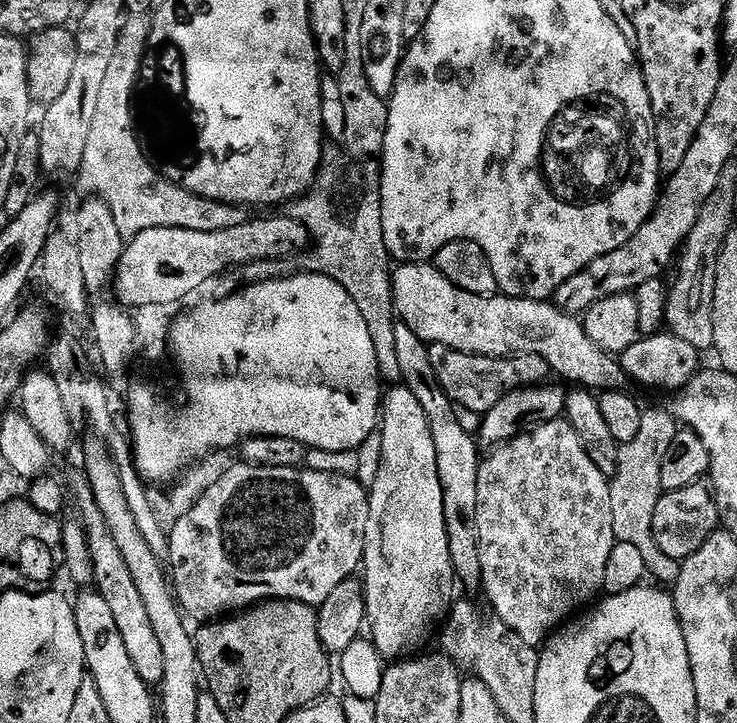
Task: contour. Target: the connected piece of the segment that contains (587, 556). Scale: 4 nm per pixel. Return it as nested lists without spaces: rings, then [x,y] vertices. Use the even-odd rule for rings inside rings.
[[[566,418],[537,423],[531,430],[521,431],[508,443],[489,452],[492,453],[481,459],[478,470],[476,529],[482,562],[482,592],[496,607],[495,619],[514,630],[522,642],[540,646],[573,613],[583,609],[596,591],[603,589],[606,561],[618,543],[611,514],[610,480],[590,462],[578,430],[574,430]]]

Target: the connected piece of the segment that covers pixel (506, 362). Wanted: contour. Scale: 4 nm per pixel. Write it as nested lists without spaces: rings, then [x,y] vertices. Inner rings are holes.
[[[441,344],[428,345],[430,366],[434,366],[434,374],[438,374],[438,382],[442,382],[442,390],[451,398],[452,403],[459,406],[465,413],[489,412],[507,392],[516,388],[526,388],[545,383],[549,379],[548,363],[537,356],[514,356],[496,360],[493,356],[475,356],[454,350]]]

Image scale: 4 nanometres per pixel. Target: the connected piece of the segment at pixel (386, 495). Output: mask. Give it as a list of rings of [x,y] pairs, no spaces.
[[[392,386],[383,393],[382,396],[382,427],[379,429],[382,434],[382,466],[378,466],[378,478],[370,486],[367,493],[369,506],[366,515],[363,517],[364,528],[362,527],[362,543],[364,545],[364,563],[362,565],[362,583],[364,590],[365,606],[367,608],[366,628],[370,633],[372,645],[374,645],[384,657],[385,661],[396,662],[401,658],[411,657],[419,653],[420,648],[428,640],[428,635],[432,631],[437,631],[438,625],[449,615],[454,603],[452,591],[458,588],[456,571],[450,558],[450,542],[446,534],[446,514],[444,513],[444,503],[442,502],[442,482],[438,478],[438,454],[434,454],[434,438],[430,434],[430,422],[426,422],[426,413],[422,410],[418,398],[410,394],[410,390],[403,386]]]

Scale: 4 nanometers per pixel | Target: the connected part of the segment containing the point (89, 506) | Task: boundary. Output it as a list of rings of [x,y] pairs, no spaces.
[[[77,474],[70,484],[70,500],[76,503],[78,523],[84,527],[88,535],[90,558],[94,566],[95,591],[106,598],[110,611],[114,614],[114,623],[118,625],[118,634],[122,634],[122,642],[126,642],[126,654],[130,654],[130,662],[134,662],[134,670],[138,670],[138,678],[150,686],[158,686],[162,676],[166,674],[166,666],[162,663],[162,646],[150,627],[150,617],[146,615],[146,606],[138,594],[138,586],[134,586],[134,574],[126,566],[126,558],[122,558],[122,550],[118,550],[118,542],[110,534],[106,520],[102,518],[102,510],[98,510],[98,502],[94,502],[94,492],[90,490],[87,476]]]

